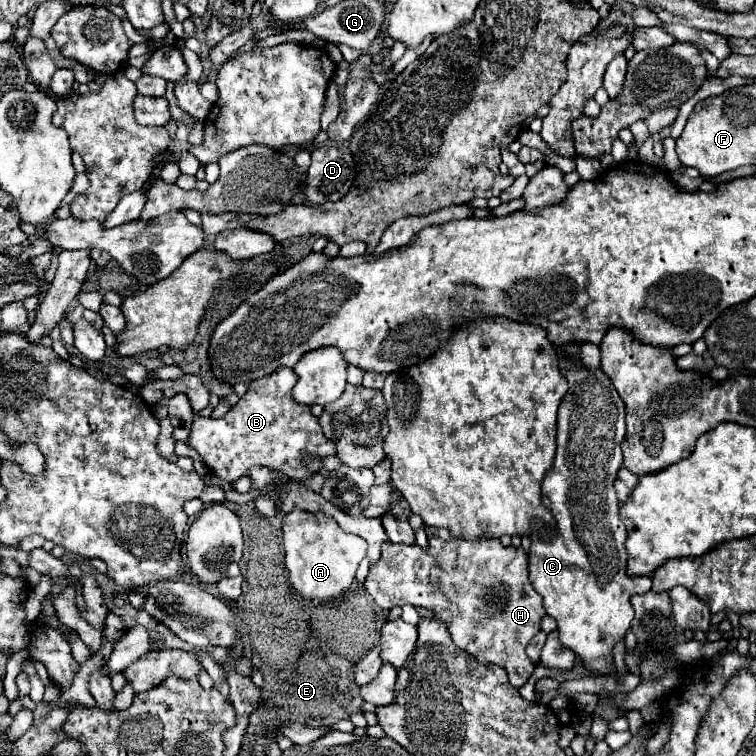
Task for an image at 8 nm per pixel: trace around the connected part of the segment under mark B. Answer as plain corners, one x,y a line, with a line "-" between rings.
281,367
279,371
255,379
249,383
247,393
219,419
195,415
189,445
201,455
207,473
225,481
235,483
251,467
263,465
277,469
291,479
303,481
321,469
321,463
303,463
307,455
327,457
335,455
335,447
325,439
321,425
307,405
293,401
291,391
297,383
293,369

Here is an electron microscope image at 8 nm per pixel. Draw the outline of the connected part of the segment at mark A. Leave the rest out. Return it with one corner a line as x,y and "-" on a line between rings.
291,511
283,517
283,545
285,545
285,567
289,569
289,579
293,589
303,599
315,601
333,601
343,599
349,591
351,583
355,581
357,565
365,559
367,541
359,535
349,535
337,527
335,519
325,517
323,513
309,513
309,511

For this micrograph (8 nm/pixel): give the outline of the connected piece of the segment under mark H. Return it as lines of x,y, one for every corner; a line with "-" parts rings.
425,527
429,547
421,549
417,545
395,545
387,543
383,547
383,555
377,563
371,563
365,589
375,599
375,603
383,609
391,609
397,605
421,605
435,611
437,619
449,625
451,637
455,645
467,653
471,653
479,661
495,663
507,669
509,681
515,687
521,687
531,677
535,665
525,655
527,643
541,631
541,619
545,617
543,597
537,595
529,581
529,569
527,569
527,555
519,547
515,549
505,547
499,539
455,539
447,529
437,527

